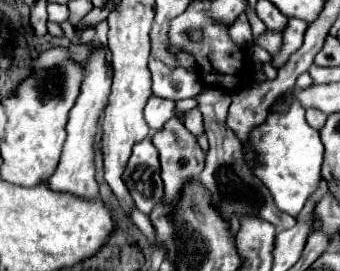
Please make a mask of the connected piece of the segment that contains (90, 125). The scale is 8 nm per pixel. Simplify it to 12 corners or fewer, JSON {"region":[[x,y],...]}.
{"region":[[98,48],[66,124],[50,190],[98,198],[94,134],[112,70]]}

